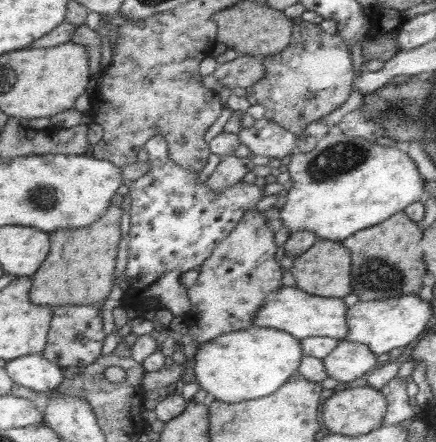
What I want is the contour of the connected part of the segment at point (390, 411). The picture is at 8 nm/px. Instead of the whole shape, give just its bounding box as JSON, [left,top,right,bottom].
[381,376,416,426]

